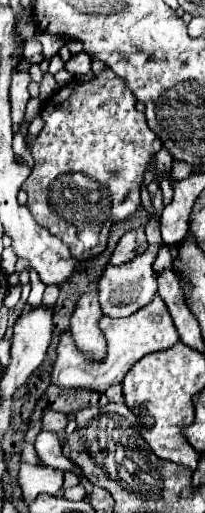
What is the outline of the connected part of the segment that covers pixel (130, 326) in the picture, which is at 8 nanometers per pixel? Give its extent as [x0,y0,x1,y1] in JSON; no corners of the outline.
[52,295,178,391]

